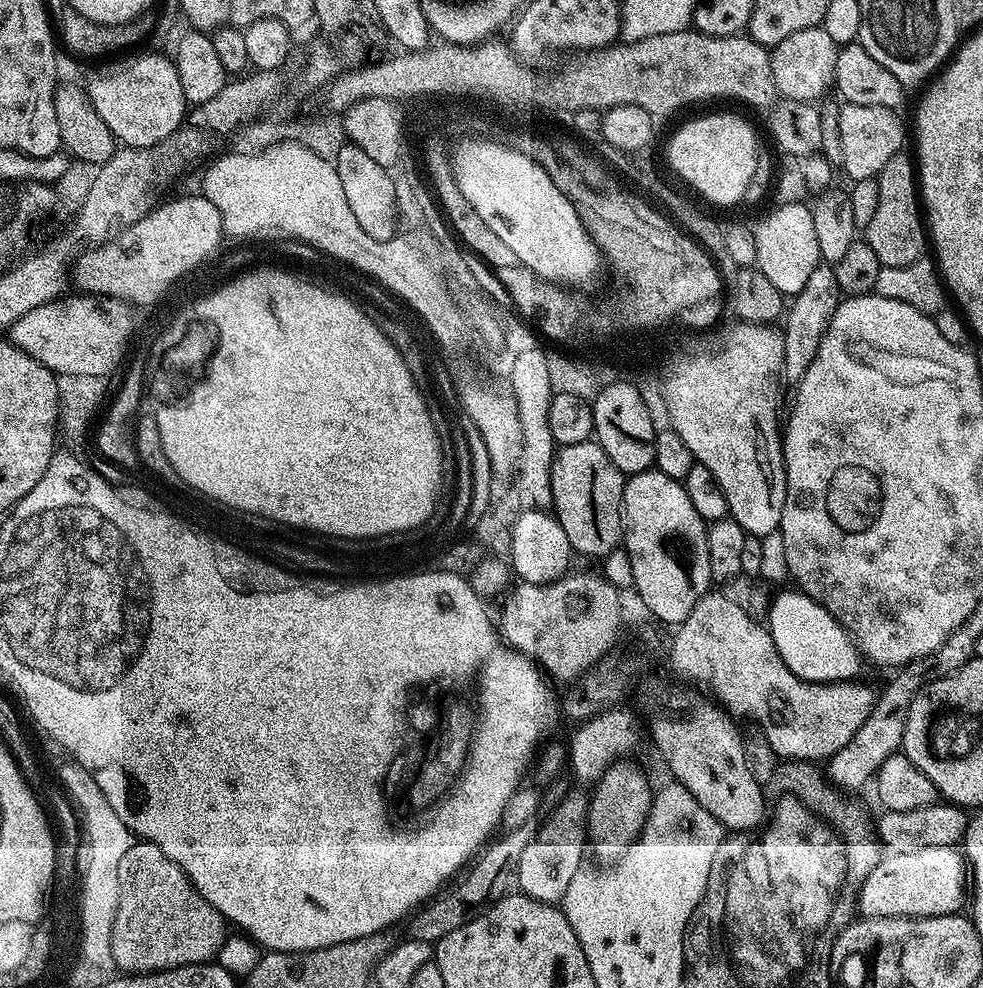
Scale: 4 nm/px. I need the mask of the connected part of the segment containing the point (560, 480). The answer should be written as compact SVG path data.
M587 440L577 444L565 444L555 453L550 474L552 487L552 505L556 521L566 530L566 538L570 542L573 553L581 552L584 556L608 556L615 548L619 549L624 534L624 513L626 501L624 499L625 473L616 469L614 462L610 462L607 453L600 445Z

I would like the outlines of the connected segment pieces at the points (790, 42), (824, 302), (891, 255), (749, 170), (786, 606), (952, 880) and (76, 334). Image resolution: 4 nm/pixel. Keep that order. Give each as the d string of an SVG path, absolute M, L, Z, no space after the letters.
M821 26L810 30L798 30L790 34L790 38L782 38L771 49L772 69L776 88L781 97L788 100L797 100L800 104L808 104L811 100L820 100L829 91L833 91L836 83L834 68L838 66L840 48L826 34Z
M821 262L810 274L806 286L797 296L791 297L786 308L786 315L782 320L782 331L785 338L785 362L783 379L795 386L806 374L810 362L814 362L814 354L818 354L818 346L822 342L824 332L828 329L830 318L834 310L840 305L842 293L839 288L838 278L835 277L833 265Z
M904 150L894 154L894 158L890 158L886 166L882 166L880 175L875 177L878 182L878 206L874 218L870 218L868 223L866 241L883 266L906 266L910 262L921 259L923 252L920 251L923 250L924 244L926 248L926 224L922 219L922 200L918 195L918 168L913 157L909 153L908 156L907 151Z
M716 112L713 116L700 116L697 120L680 124L672 143L671 155L676 168L687 176L688 180L692 180L692 183L700 188L700 192L707 193L704 200L709 205L721 204L722 207L728 208L731 204L741 203L746 186L753 177L755 159L758 158L758 141L755 130L742 117L735 116L732 112Z
M793 590L777 596L775 593L768 606L766 627L782 662L798 678L812 684L839 684L857 679L852 668L862 668L862 653L851 632L805 592Z
M928 846L922 850L912 850L910 852L896 852L885 855L885 860L876 860L872 869L868 873L866 882L862 882L858 893L858 912L861 917L871 918L874 916L951 916L959 913L960 908L966 904L966 861L955 847L947 848L946 846Z
M65 294L58 300L51 300L34 310L30 314L23 315L18 322L12 324L10 339L23 352L30 354L42 366L46 366L51 372L66 377L69 372L80 372L83 375L100 375L102 372L115 373L128 348L128 339L132 336L134 320L125 311L125 307L112 301L104 300L103 303L92 300L86 294L71 296Z

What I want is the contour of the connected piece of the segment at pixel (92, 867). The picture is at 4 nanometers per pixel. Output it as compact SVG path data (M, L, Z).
M75 762L67 763L60 768L59 783L79 819L86 852L88 848L88 861L83 861L82 879L78 884L78 948L90 967L104 968L112 964L112 931L120 893L118 862L122 862L122 854L130 850L134 837L126 822L114 814L110 802L106 802L106 794L98 790L98 782L94 782L91 774Z

